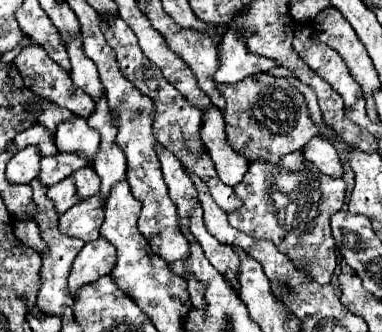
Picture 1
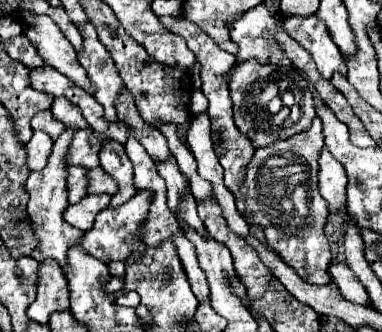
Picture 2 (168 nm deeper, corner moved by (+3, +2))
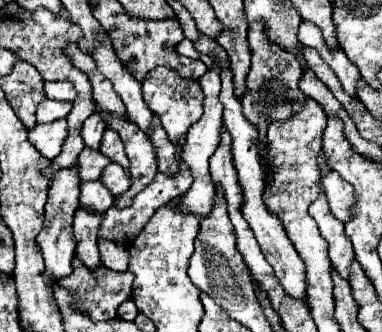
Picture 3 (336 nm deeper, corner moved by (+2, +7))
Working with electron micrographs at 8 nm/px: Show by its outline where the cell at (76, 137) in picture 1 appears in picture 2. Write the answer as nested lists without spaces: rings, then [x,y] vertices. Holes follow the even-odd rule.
[[[62,96],[54,98],[54,104],[52,104],[50,110],[52,110],[54,118],[58,118],[66,128],[76,128],[76,130],[88,128],[86,120],[82,118],[82,114],[78,110],[78,106],[72,104],[68,98],[62,98]]]

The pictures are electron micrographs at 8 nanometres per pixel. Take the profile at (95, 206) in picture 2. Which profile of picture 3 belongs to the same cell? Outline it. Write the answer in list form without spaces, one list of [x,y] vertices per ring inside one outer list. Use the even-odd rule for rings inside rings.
[[[91,181],[91,183],[81,185],[81,197],[79,197],[81,209],[89,209],[93,213],[103,213],[113,205],[113,201],[115,201],[115,197],[101,181]]]

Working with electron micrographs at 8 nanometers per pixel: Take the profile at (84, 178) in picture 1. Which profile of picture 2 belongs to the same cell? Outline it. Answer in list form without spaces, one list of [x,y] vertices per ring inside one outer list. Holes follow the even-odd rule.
[[[100,166],[88,172],[88,180],[90,180],[88,194],[104,194],[106,192],[106,194],[114,196],[118,192],[118,182],[110,174],[106,174]]]

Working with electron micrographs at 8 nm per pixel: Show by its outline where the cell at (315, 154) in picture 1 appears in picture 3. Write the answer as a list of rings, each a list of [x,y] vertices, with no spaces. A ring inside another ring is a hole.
[[[329,171],[329,173],[321,179],[321,187],[323,187],[323,193],[327,195],[331,213],[333,213],[339,221],[347,221],[347,219],[351,217],[349,207],[351,207],[351,201],[353,201],[353,189],[351,189],[351,185],[347,185],[347,183],[339,177],[339,173]]]

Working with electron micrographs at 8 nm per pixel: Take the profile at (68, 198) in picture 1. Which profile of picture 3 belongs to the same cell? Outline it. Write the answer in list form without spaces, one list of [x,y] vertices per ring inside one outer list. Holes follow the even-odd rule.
[[[83,149],[79,159],[77,159],[77,175],[81,179],[81,183],[85,181],[97,181],[101,171],[111,163],[109,157],[105,157],[99,151],[91,151],[91,149]]]

